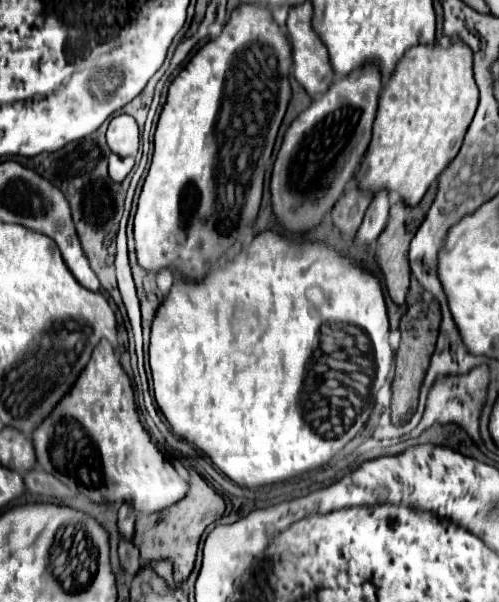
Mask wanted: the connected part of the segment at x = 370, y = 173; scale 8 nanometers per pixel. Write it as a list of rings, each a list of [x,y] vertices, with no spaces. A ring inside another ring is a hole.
[[[451,40],[447,48],[439,46],[437,42],[411,48],[411,52],[403,56],[403,64],[395,68],[395,76],[391,76],[391,80],[387,80],[383,86],[377,118],[373,124],[373,140],[361,160],[361,168],[357,174],[359,188],[371,192],[387,188],[389,192],[397,192],[399,198],[403,198],[409,206],[419,204],[433,180],[437,180],[437,176],[459,152],[463,136],[473,120],[477,100],[479,94],[473,80],[473,56],[471,50],[461,44],[461,40]]]

